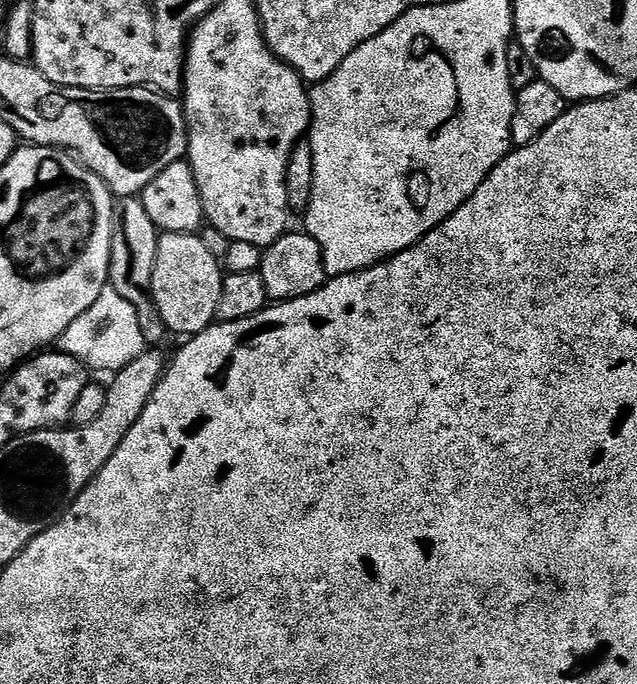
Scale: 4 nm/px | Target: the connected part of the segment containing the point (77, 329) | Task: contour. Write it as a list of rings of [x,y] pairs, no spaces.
[[[110,286],[98,294],[98,302],[94,302],[86,314],[70,322],[68,329],[59,338],[58,348],[59,351],[78,358],[93,373],[108,372],[107,374],[122,371],[130,366],[130,362],[134,362],[134,358],[146,351],[142,326],[138,326],[138,314],[134,306],[130,306],[130,302],[126,302],[126,298],[122,298],[122,294]]]

